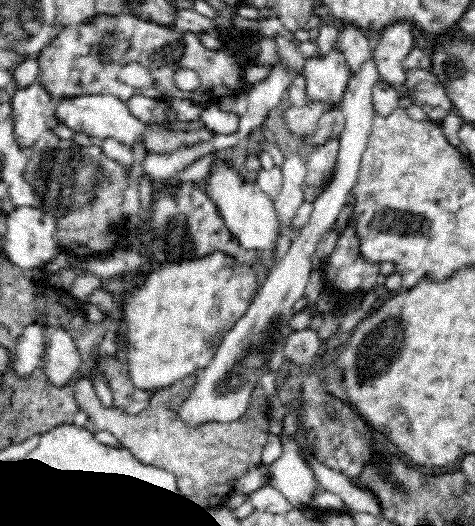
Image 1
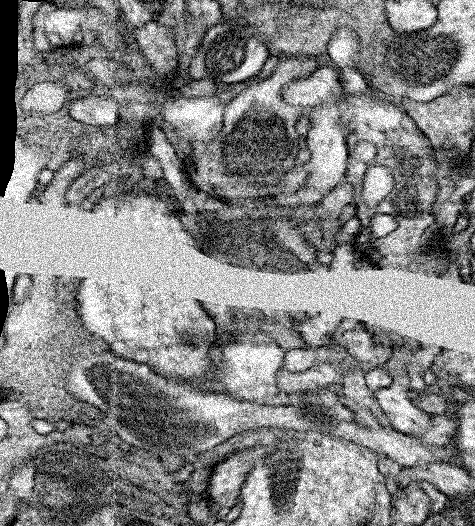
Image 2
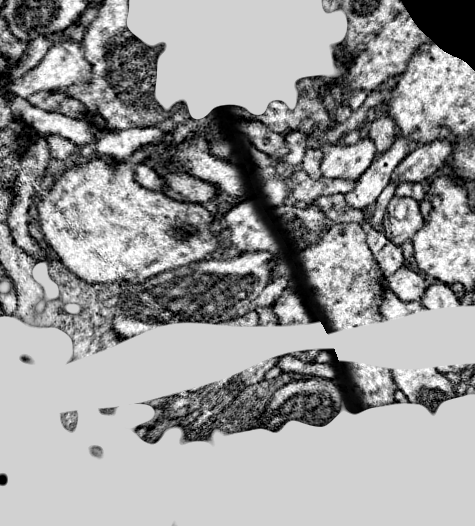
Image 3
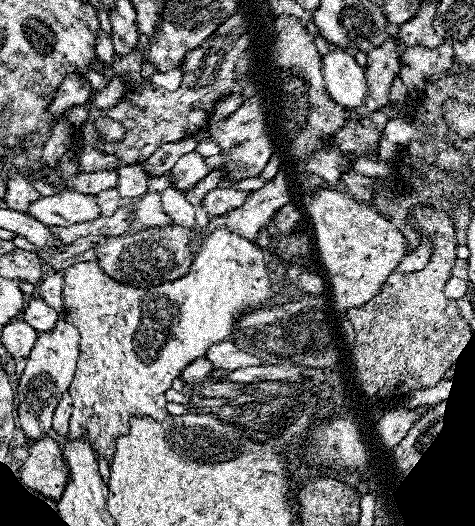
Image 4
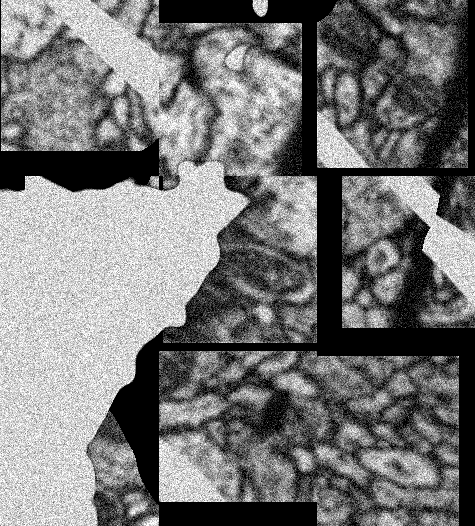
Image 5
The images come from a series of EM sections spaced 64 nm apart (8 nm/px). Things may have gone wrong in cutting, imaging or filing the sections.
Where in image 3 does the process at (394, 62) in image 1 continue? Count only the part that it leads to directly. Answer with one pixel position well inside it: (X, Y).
(421, 162)

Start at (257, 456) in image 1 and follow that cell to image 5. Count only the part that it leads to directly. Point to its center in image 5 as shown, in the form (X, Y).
(56, 91)

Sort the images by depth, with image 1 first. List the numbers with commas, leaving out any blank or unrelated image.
1, 2, 3, 4, 5

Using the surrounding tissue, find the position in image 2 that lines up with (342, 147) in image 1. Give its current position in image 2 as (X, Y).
(342, 422)

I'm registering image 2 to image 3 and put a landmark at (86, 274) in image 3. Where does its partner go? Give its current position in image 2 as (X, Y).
(90, 324)

